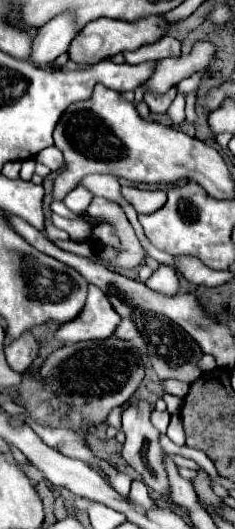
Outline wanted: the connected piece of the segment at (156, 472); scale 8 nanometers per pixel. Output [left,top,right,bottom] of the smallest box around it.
[123,399,167,495]

